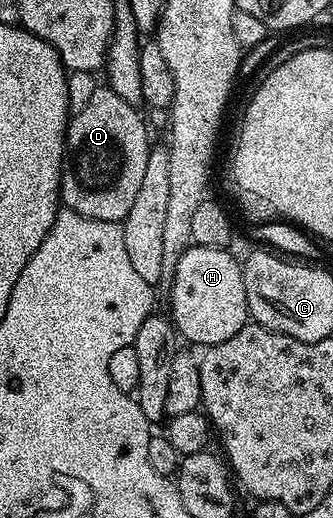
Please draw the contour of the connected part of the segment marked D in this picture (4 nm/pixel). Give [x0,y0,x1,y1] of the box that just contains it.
[59,85,152,223]

